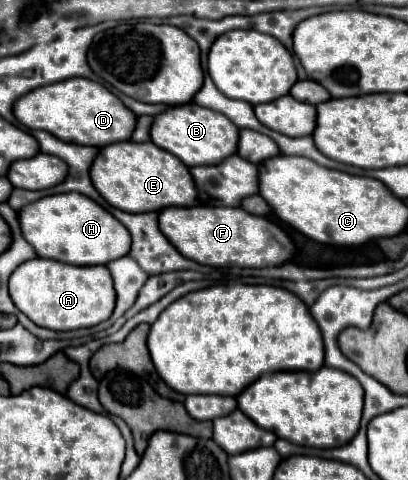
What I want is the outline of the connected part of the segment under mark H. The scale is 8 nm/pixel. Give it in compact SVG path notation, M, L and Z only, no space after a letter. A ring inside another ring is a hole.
M59 193L25 205L19 213L25 241L39 257L71 265L107 265L129 253L129 231L101 205L81 193Z

